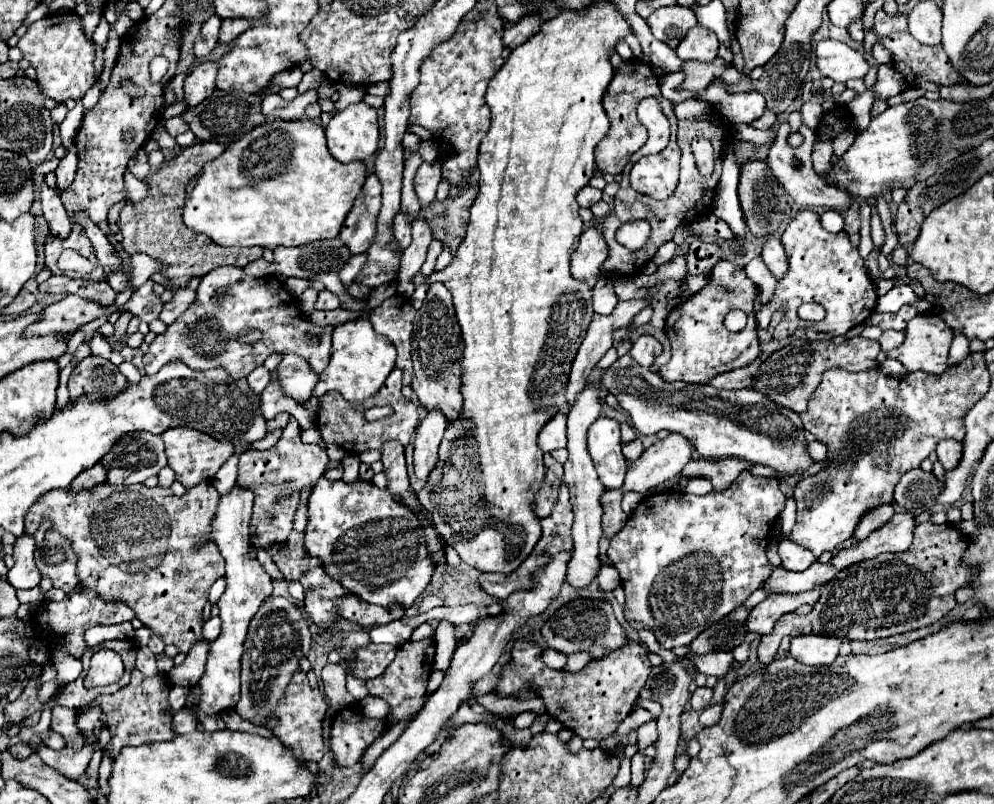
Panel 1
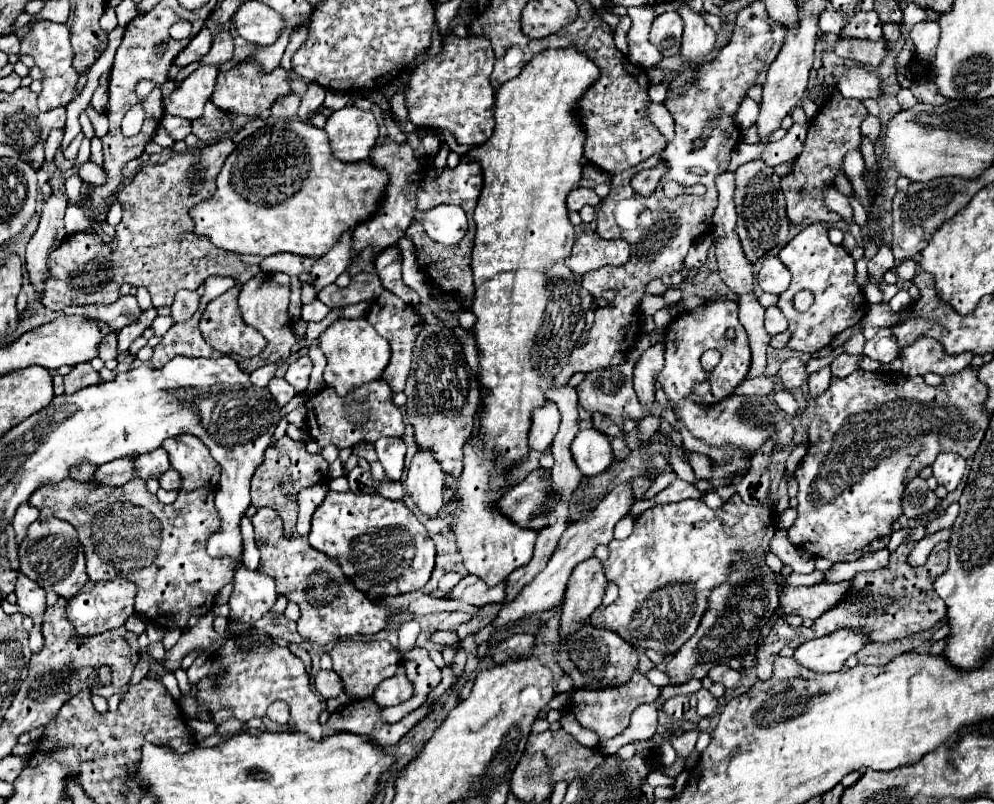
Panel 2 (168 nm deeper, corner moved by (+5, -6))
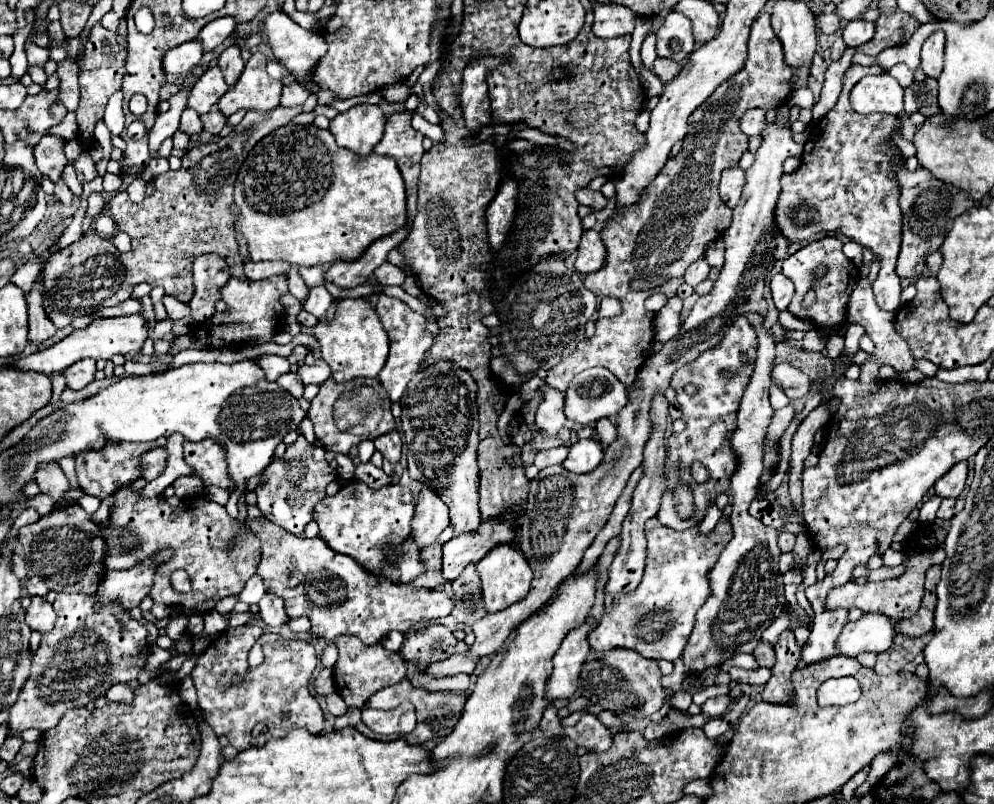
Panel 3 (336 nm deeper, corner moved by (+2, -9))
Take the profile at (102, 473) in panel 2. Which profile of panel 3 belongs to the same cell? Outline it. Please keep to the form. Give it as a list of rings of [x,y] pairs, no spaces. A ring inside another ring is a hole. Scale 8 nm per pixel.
[[[166,448],[150,450],[142,456],[142,478],[154,480],[166,468]]]

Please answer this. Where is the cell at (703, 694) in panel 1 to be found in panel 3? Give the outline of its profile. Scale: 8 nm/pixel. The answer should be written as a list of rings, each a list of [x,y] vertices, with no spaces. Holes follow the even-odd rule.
[[[714,696],[710,700],[706,700],[706,704],[702,706],[702,714],[714,718],[714,716],[722,716],[732,704],[730,696]]]

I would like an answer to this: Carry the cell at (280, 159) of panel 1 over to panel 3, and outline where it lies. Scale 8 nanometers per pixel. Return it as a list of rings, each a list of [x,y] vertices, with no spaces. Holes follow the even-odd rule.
[[[286,124],[278,130],[274,130],[272,134],[268,134],[266,138],[262,138],[254,150],[248,154],[248,158],[244,160],[238,178],[236,178],[236,190],[234,190],[234,202],[240,206],[240,216],[236,220],[236,230],[240,230],[244,234],[244,238],[248,240],[248,252],[250,258],[254,262],[260,260],[284,260],[292,266],[318,266],[318,264],[334,264],[338,260],[354,260],[358,254],[362,254],[362,250],[366,250],[366,246],[370,246],[370,242],[376,242],[378,238],[384,238],[386,234],[394,234],[398,230],[402,230],[402,226],[408,226],[408,218],[406,218],[406,192],[404,192],[404,180],[402,174],[394,162],[394,158],[390,156],[380,156],[380,154],[370,154],[366,158],[358,158],[354,154],[350,154],[350,150],[340,148],[334,142],[334,136],[330,134],[330,130],[320,130],[314,124],[310,126],[296,126],[296,124]]]

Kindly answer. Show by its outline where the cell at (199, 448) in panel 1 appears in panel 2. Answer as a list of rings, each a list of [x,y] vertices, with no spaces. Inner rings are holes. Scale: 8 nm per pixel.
[[[195,435],[171,437],[163,441],[161,447],[167,451],[171,467],[181,477],[181,489],[193,491],[197,487],[217,487],[221,467]]]

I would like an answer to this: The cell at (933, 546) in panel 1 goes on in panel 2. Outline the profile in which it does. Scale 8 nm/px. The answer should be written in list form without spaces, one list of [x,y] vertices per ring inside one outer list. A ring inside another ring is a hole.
[[[907,539],[891,553],[891,561],[889,561],[887,567],[855,575],[855,579],[851,579],[851,591],[849,591],[847,599],[843,599],[841,603],[837,603],[835,607],[825,611],[819,619],[813,621],[811,627],[803,627],[803,625],[793,627],[787,621],[777,621],[775,627],[771,627],[769,635],[759,643],[759,649],[757,649],[757,655],[755,655],[757,677],[761,681],[767,681],[771,677],[773,661],[775,661],[775,657],[779,655],[779,651],[783,647],[793,647],[795,649],[795,647],[799,647],[801,643],[805,643],[809,639],[831,635],[835,631],[841,631],[843,627],[867,629],[869,641],[889,643],[889,641],[895,641],[895,639],[903,639],[907,635],[921,633],[921,631],[931,629],[937,623],[941,623],[947,617],[947,611],[945,611],[947,607],[945,607],[943,599],[935,593],[933,583],[939,575],[943,575],[947,571],[949,543],[947,541],[937,543],[933,547],[927,563],[921,565],[921,567],[911,567],[907,563],[907,557],[913,551],[913,547],[915,547],[915,541]]]

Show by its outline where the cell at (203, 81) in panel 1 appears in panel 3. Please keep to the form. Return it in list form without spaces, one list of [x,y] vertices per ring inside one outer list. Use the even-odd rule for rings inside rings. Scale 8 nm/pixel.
[[[212,66],[194,86],[188,98],[188,108],[196,110],[198,114],[206,114],[222,94],[226,94],[228,84],[224,82],[222,70],[218,66]]]

